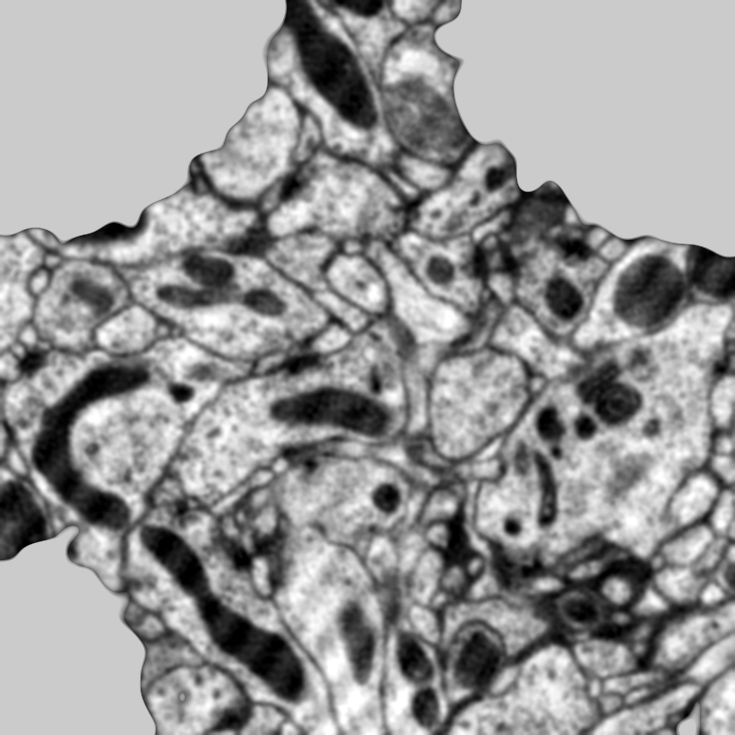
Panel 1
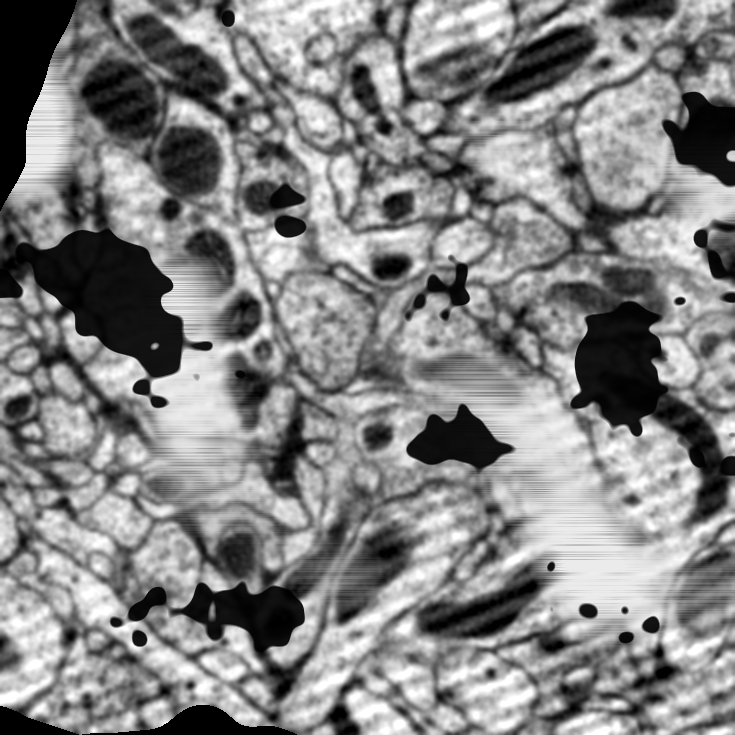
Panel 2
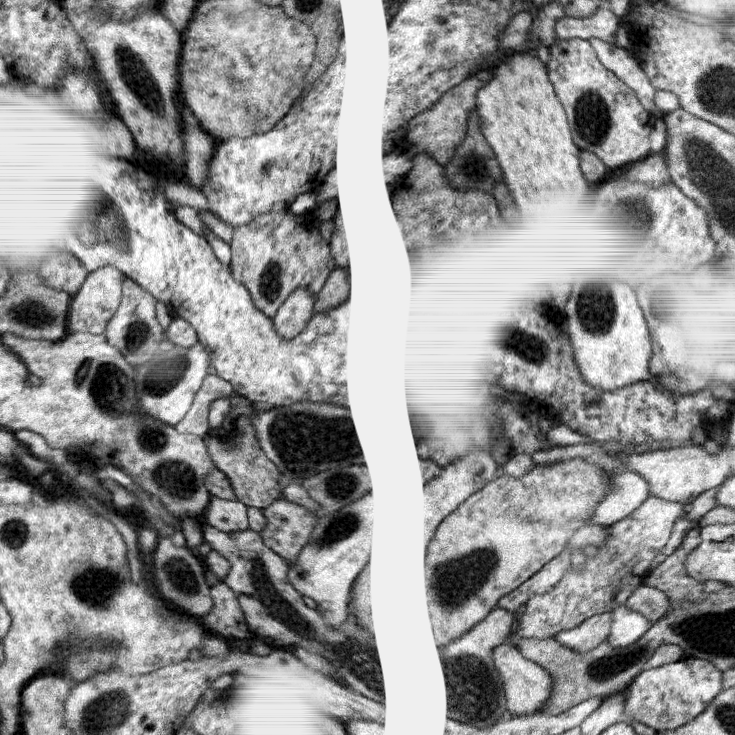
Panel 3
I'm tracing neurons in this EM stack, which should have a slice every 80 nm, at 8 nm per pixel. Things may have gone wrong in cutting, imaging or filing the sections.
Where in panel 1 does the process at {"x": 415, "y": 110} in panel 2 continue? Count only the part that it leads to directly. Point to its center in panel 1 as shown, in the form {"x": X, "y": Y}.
{"x": 427, "y": 177}

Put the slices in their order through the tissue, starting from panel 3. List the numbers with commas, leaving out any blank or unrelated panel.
3, 2, 1

